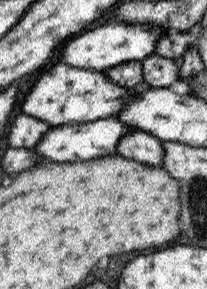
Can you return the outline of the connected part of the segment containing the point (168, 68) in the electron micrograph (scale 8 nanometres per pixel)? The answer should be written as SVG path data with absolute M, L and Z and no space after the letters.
M153 54L141 61L143 64L143 81L151 88L168 88L171 83L179 80L180 67L173 58Z

